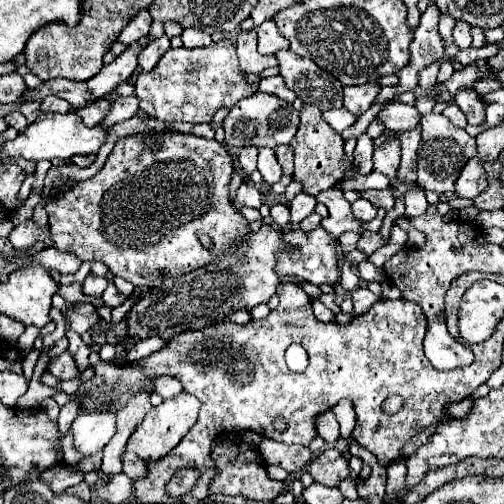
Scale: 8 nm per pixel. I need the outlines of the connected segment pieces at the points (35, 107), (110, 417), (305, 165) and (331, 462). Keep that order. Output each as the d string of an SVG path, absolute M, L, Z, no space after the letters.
M31 100L31 102L25 102L21 106L21 114L27 118L27 122L31 124L33 120L37 120L39 116L39 108L41 108L41 100Z
M89 412L79 414L73 424L73 442L75 448L83 456L91 456L93 452L99 452L105 448L105 444L115 434L115 414L113 412Z
M303 104L299 110L299 130L295 134L295 172L293 178L303 184L303 190L311 196L319 196L323 190L333 188L345 170L345 154L341 136L321 118L321 110L313 104Z
M337 448L323 450L309 462L307 472L313 476L315 482L321 482L325 486L339 486L339 482L351 474L347 458Z

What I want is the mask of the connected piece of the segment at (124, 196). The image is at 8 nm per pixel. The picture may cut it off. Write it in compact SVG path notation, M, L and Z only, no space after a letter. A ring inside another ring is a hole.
M159 132L159 148L149 150L141 144L139 136L125 136L119 138L115 148L111 150L105 166L89 180L79 182L75 186L71 186L67 192L63 192L59 198L47 202L47 214L49 214L49 230L51 230L51 238L53 238L53 246L57 250L65 250L65 252L73 252L79 260L101 260L115 276L125 278L127 282L135 284L137 288L157 288L157 284L161 284L161 276L169 274L169 276L177 276L177 274L185 274L191 272L193 268L205 266L215 258L221 258L229 246L233 246L237 242L237 238L249 234L247 228L247 220L231 206L229 202L229 182L233 176L233 160L229 156L229 152L225 150L225 146L217 140L207 140L207 138L197 138L193 134L179 134L179 132ZM199 232L205 232L211 240L213 240L213 250L205 250L201 240L199 240Z

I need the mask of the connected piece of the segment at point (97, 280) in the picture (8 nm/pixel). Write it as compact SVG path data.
M89 274L83 282L83 294L85 296L91 296L91 298L101 298L103 290L107 288L107 278L105 276L95 276L95 274Z

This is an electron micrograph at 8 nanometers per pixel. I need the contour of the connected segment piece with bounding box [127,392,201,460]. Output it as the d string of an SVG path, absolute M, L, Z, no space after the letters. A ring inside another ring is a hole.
M179 392L175 398L165 400L159 406L151 408L147 412L147 416L143 418L143 422L131 434L131 438L127 442L127 450L135 452L143 460L157 460L157 458L169 454L169 450L173 450L183 440L183 436L191 430L191 426L197 422L199 406L201 404L195 396L191 396L187 392Z

